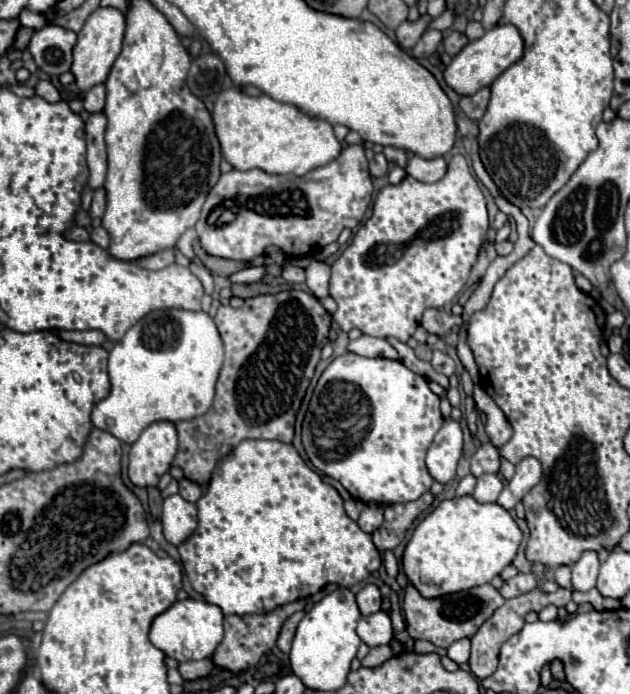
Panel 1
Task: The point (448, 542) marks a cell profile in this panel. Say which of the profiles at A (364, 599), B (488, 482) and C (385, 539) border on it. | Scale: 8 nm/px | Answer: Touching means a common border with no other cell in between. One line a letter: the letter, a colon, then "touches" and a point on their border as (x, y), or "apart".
A: apart
B: touches (482, 502)
C: touches (409, 531)

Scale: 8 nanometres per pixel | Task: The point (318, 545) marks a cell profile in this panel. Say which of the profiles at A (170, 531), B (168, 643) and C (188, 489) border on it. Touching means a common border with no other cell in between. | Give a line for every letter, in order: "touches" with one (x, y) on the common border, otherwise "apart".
A: touches (195, 527)
B: touches (213, 604)
C: touches (200, 496)

